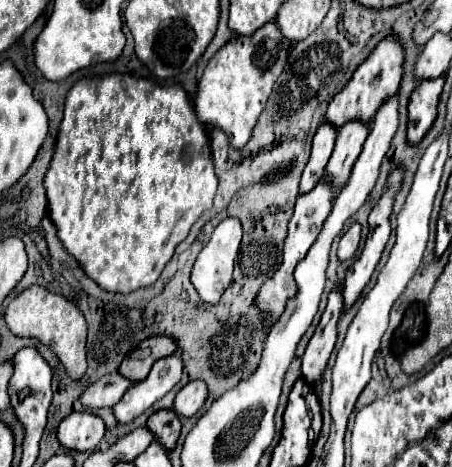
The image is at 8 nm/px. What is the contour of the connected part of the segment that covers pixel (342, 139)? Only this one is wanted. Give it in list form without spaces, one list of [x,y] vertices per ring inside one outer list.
[[[349,121],[349,125],[343,125],[341,131],[337,131],[335,149],[325,169],[325,177],[337,193],[341,187],[345,187],[351,169],[357,157],[361,155],[361,145],[365,143],[367,135],[369,135],[369,127],[361,125],[361,121]]]

